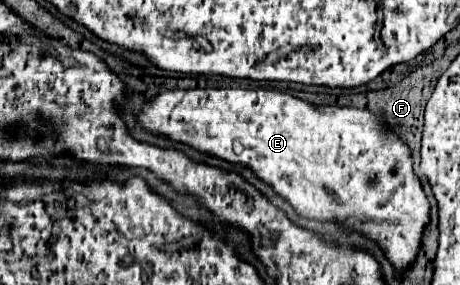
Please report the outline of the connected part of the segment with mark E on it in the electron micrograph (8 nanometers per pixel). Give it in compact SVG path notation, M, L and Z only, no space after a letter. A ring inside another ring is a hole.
M263 88L175 89L143 105L139 121L153 133L167 135L173 141L187 143L219 159L251 167L257 177L273 185L301 217L347 219L349 225L375 239L397 269L405 269L419 251L423 227L429 221L429 201L413 171L407 145L393 137L367 108L313 105L287 92Z

